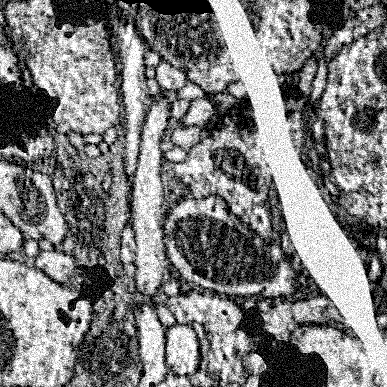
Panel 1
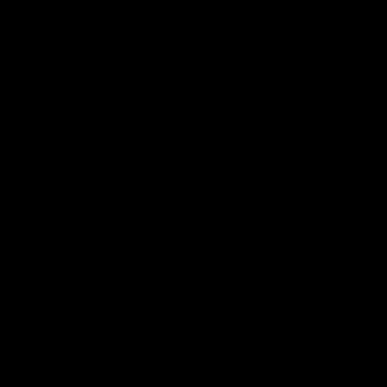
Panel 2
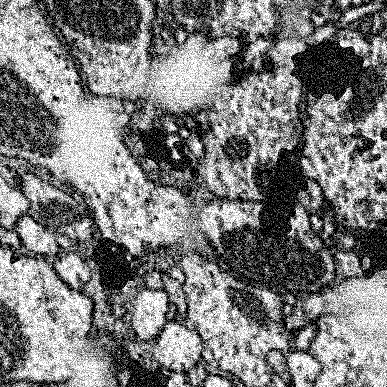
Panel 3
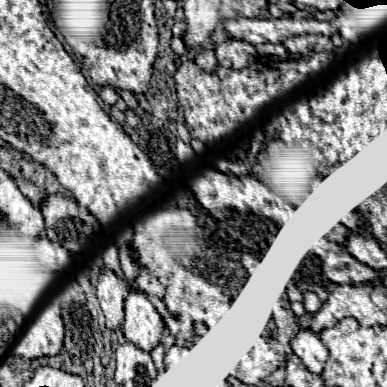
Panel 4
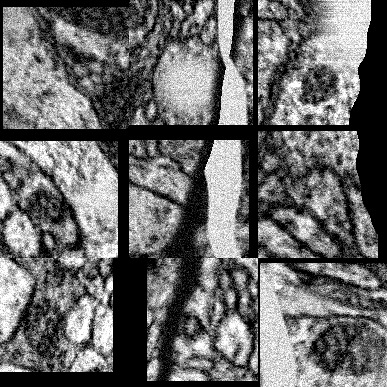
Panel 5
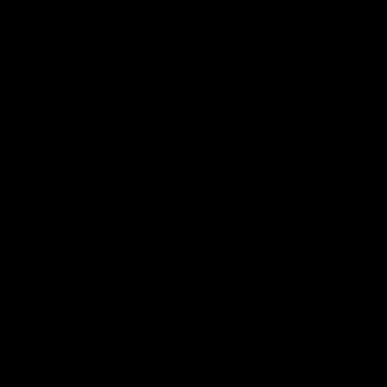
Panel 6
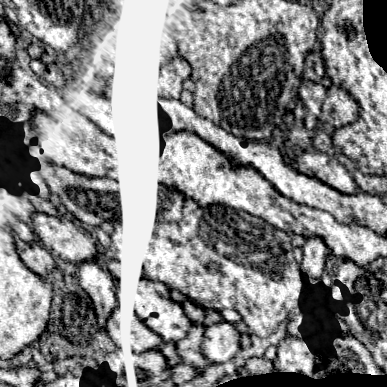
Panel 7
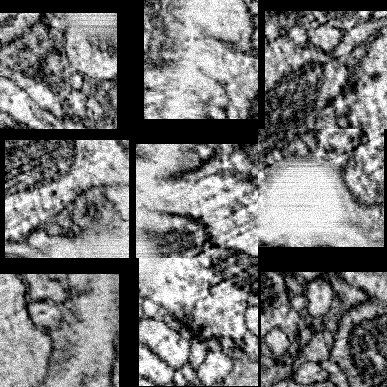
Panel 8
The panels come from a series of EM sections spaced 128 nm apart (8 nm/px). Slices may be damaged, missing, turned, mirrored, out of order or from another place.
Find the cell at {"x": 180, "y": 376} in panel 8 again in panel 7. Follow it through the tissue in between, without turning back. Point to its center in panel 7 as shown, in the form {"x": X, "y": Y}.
{"x": 189, "y": 347}

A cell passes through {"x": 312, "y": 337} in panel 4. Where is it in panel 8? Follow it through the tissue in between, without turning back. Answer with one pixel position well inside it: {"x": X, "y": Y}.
{"x": 321, "y": 293}

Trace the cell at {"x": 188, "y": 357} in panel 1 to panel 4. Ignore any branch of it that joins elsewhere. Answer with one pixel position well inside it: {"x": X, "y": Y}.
{"x": 143, "y": 325}

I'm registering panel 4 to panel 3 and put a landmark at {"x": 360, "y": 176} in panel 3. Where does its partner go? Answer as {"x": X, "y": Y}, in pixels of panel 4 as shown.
{"x": 329, "y": 151}

